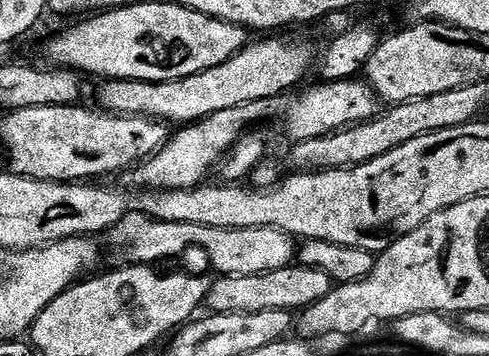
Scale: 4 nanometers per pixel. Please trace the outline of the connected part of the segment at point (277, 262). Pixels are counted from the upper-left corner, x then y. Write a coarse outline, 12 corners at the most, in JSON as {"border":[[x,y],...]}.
{"border":[[126,214],[106,231],[131,264],[196,246],[219,276],[292,265],[297,242],[272,226],[209,228]]}

